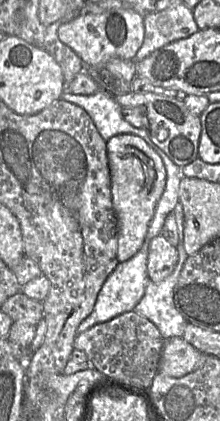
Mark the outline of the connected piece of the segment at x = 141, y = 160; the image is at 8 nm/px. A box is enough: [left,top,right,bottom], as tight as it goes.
[107,134,166,262]

